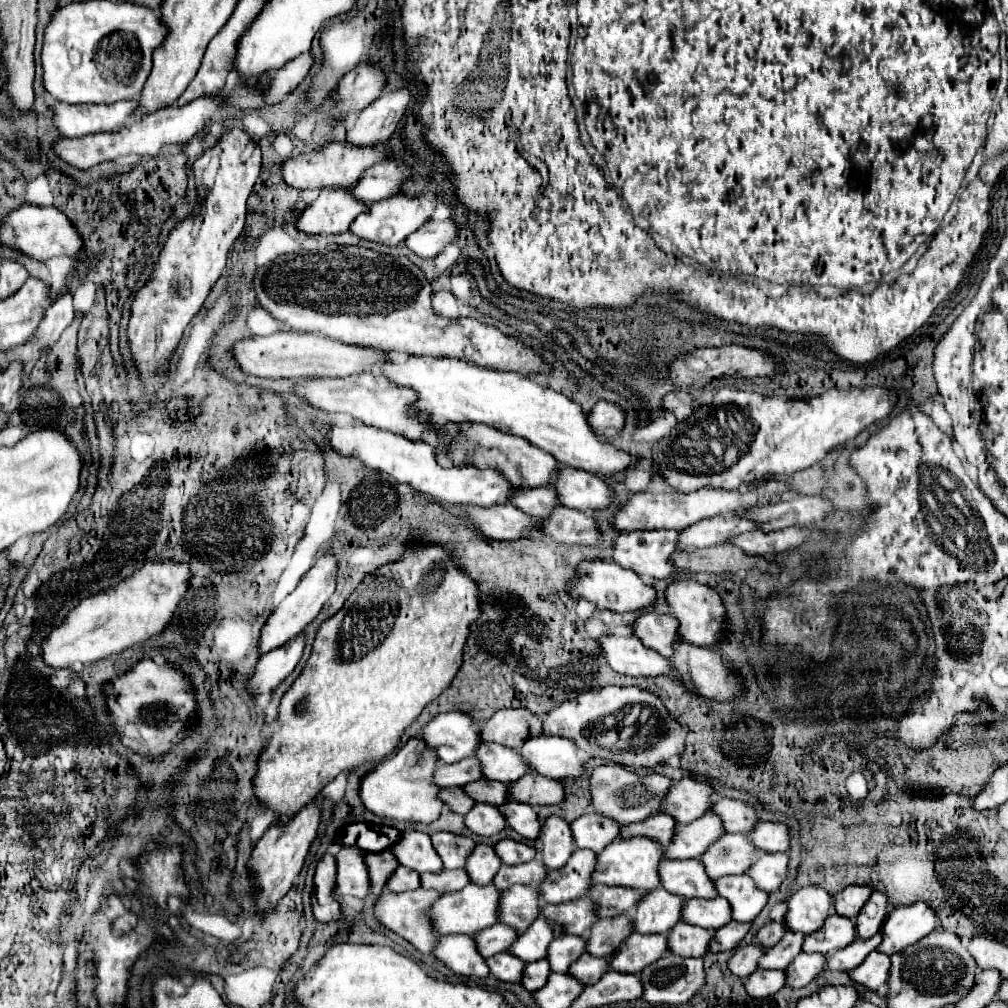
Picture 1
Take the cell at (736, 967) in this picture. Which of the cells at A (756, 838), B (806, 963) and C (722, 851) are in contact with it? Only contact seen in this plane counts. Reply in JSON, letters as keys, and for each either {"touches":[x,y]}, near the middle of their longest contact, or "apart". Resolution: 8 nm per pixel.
{"A":"apart","B":"apart","C":"apart"}

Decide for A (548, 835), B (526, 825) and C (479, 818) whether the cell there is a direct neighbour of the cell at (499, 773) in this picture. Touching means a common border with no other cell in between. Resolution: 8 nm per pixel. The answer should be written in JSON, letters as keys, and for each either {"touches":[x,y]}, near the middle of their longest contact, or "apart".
{"A":"apart","B":"apart","C":"apart"}

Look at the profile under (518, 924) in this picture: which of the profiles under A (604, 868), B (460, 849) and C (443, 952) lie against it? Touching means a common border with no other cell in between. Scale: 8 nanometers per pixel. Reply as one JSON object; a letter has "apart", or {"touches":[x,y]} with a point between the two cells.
{"A":"apart","B":"apart","C":"apart"}

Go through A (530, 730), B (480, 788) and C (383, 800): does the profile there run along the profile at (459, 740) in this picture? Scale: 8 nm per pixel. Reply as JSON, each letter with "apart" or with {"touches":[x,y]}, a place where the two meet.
{"A":{"touches":[479,733]},"B":"apart","C":{"touches":[430,747]}}

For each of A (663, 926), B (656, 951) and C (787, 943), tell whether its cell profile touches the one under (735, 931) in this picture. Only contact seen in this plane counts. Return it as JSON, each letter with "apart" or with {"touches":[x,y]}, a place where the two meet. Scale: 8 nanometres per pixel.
{"A":"apart","B":"apart","C":"apart"}

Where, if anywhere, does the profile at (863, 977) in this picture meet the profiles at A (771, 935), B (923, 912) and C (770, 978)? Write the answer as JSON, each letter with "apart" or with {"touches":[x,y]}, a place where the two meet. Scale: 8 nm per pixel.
{"A":"apart","B":{"touches":[882,953]},"C":"apart"}

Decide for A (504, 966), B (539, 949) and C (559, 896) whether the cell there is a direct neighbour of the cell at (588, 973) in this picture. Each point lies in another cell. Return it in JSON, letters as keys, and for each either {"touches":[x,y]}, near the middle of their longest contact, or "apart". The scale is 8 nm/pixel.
{"A":"apart","B":"apart","C":"apart"}

